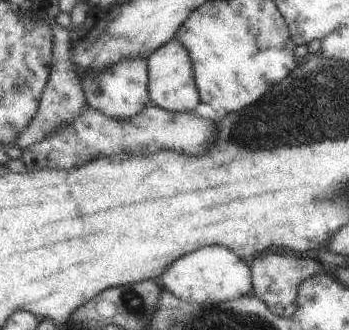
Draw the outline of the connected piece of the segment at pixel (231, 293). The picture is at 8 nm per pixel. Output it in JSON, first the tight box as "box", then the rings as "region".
{"box":[155,247,252,304],"region":[[[203,247],[179,261],[174,261],[155,282],[176,298],[198,304],[219,303],[234,300],[251,293],[252,277],[250,264],[227,247]]]}

